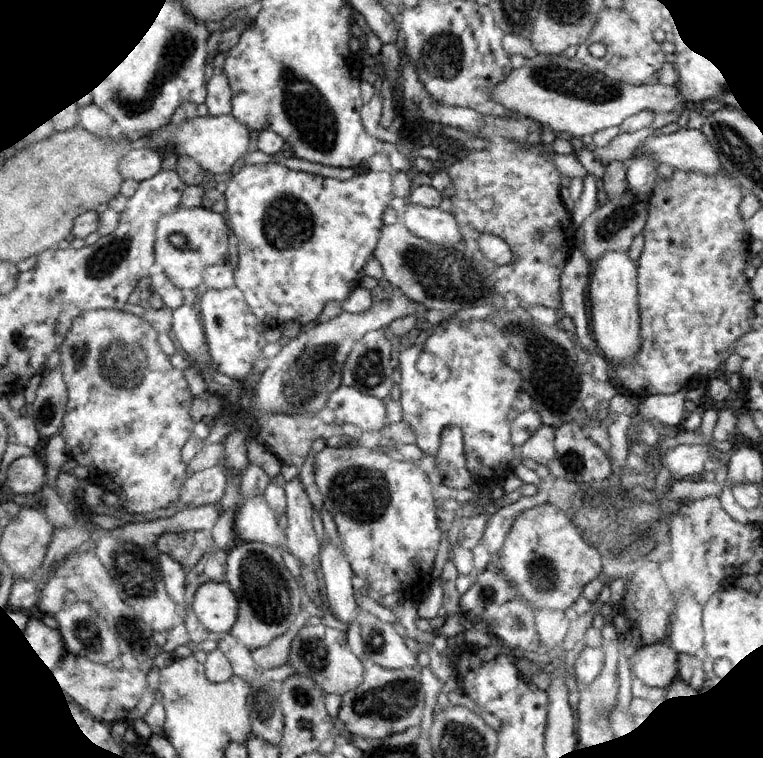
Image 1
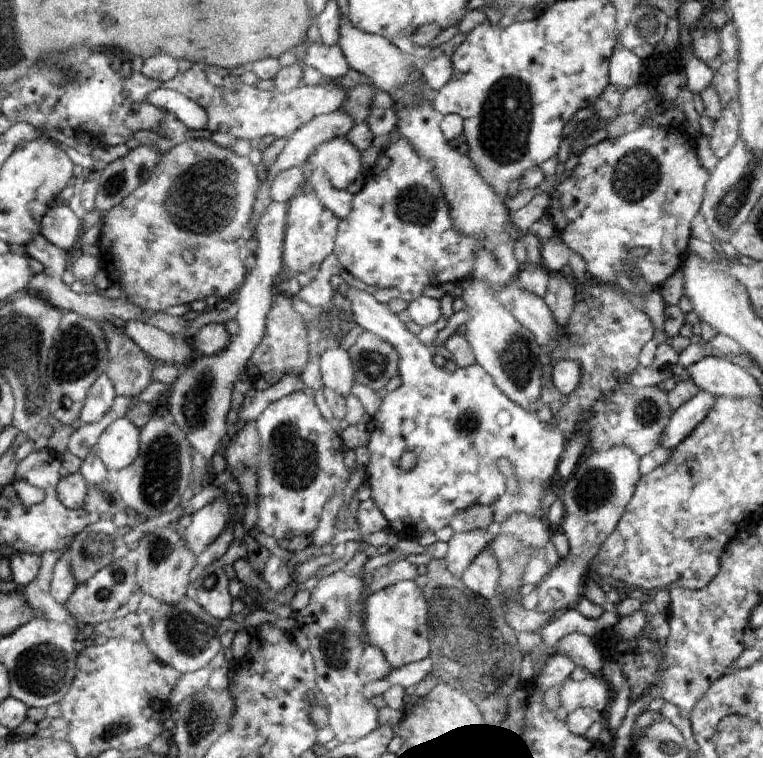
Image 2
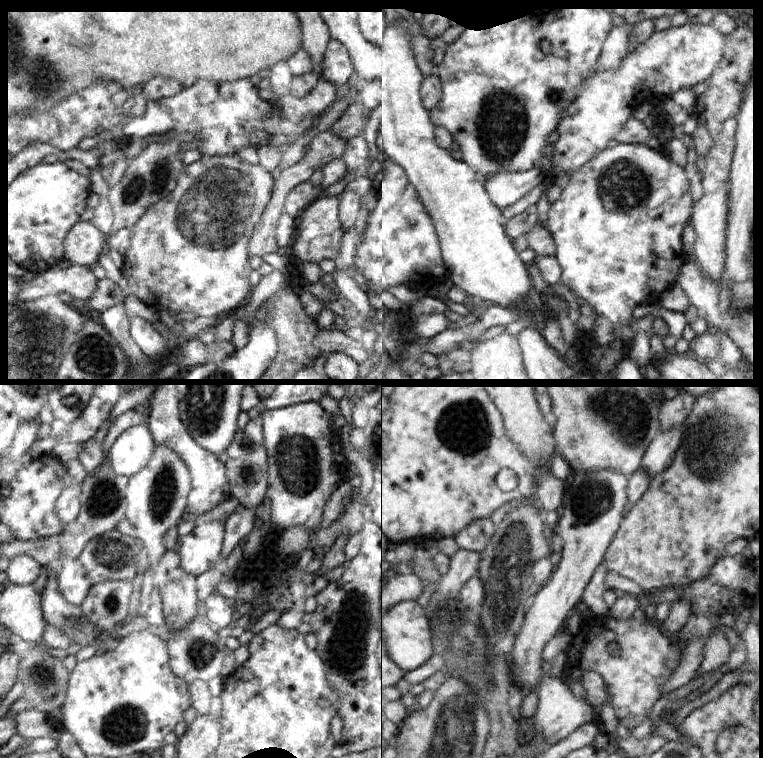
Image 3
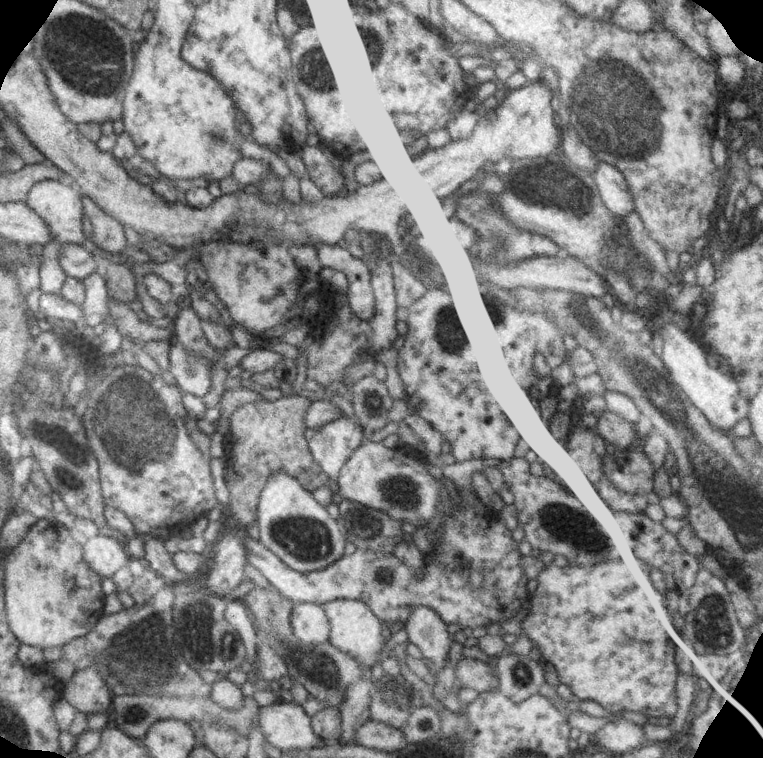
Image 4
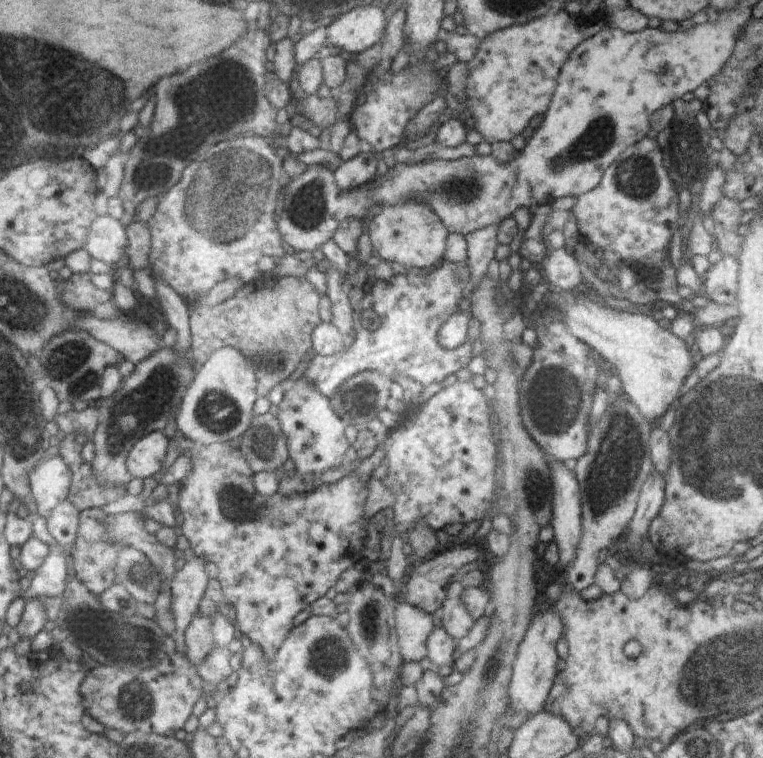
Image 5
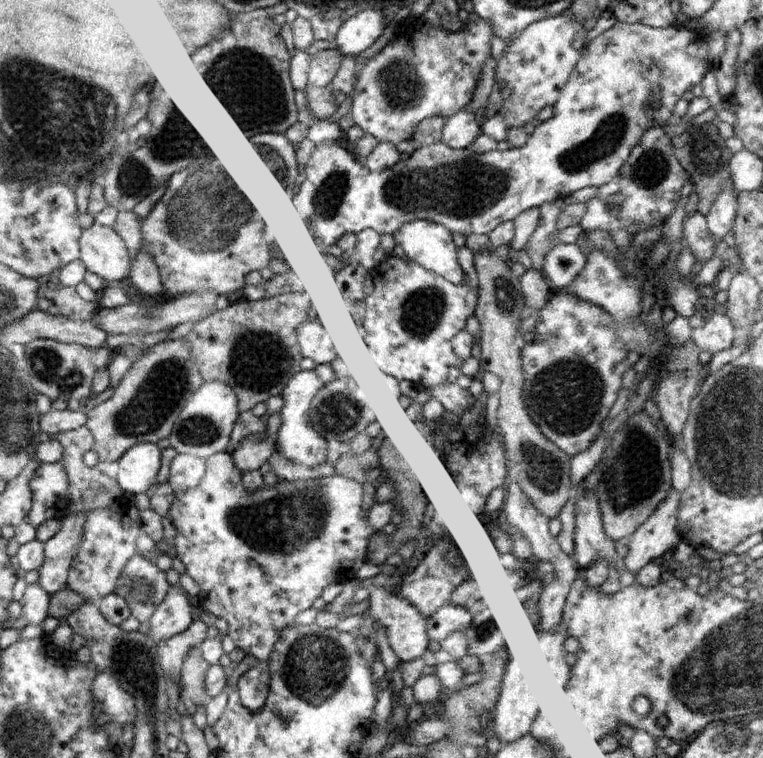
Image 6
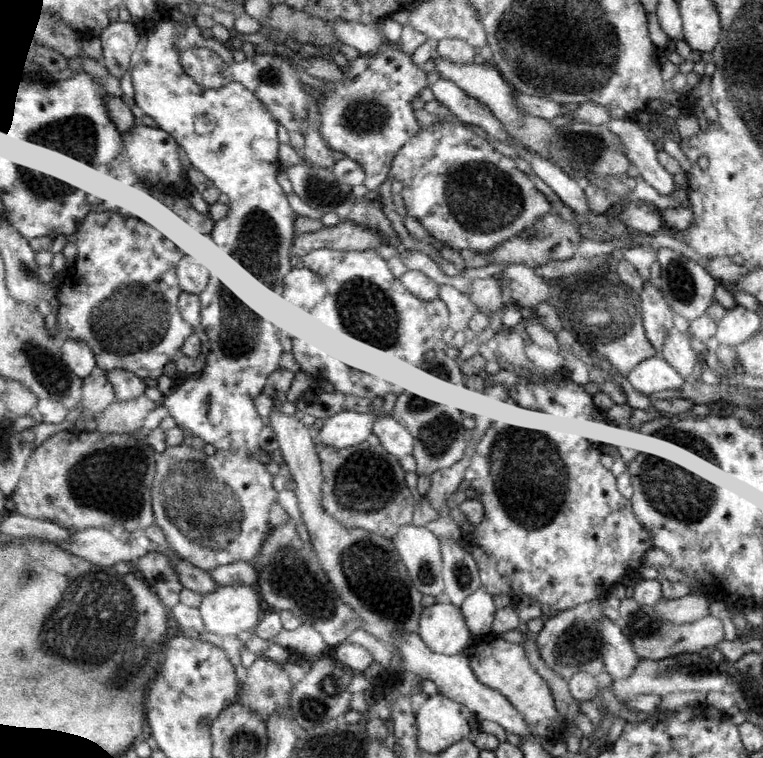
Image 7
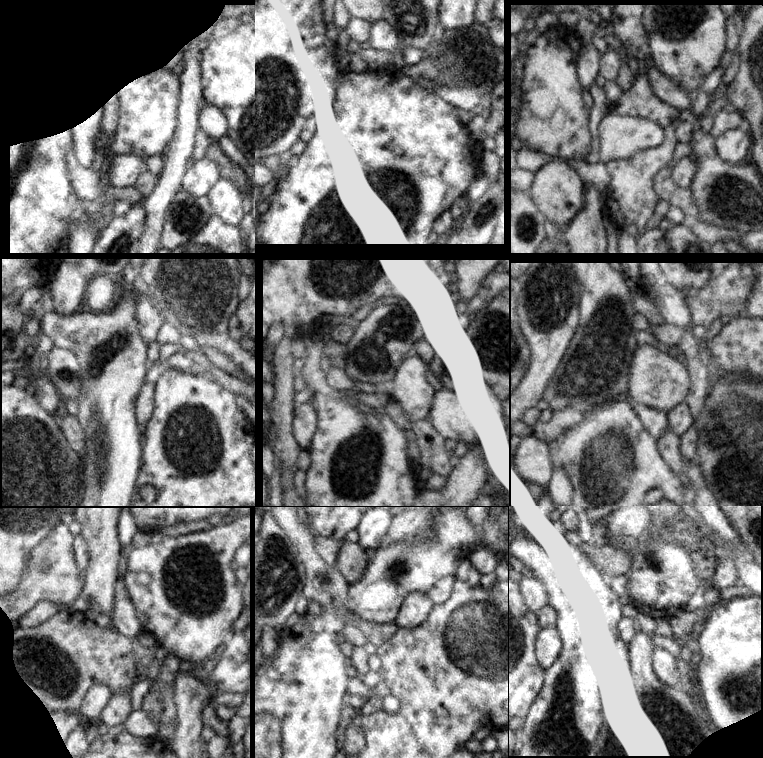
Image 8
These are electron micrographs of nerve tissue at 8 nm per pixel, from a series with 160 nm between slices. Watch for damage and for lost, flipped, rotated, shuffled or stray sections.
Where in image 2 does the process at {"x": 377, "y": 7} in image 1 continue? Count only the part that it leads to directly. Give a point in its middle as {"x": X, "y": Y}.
{"x": 625, "y": 69}

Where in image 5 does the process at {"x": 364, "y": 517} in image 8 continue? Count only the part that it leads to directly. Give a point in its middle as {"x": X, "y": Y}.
{"x": 411, "y": 233}

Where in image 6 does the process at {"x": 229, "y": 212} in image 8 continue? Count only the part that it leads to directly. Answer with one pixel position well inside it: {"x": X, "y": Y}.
{"x": 407, "y": 628}

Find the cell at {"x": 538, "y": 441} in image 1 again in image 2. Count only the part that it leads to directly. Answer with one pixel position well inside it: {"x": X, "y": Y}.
{"x": 463, "y": 547}

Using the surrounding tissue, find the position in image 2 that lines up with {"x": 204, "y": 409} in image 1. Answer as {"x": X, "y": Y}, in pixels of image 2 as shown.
{"x": 228, "y": 286}

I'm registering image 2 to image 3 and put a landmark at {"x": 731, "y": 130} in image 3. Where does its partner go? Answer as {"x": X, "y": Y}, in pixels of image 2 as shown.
{"x": 742, "y": 121}

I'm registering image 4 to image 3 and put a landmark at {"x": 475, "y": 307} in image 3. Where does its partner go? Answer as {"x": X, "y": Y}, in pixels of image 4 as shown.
{"x": 358, "y": 253}

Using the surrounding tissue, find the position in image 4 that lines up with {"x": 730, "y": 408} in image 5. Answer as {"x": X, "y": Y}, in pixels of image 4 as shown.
{"x": 596, "y": 91}

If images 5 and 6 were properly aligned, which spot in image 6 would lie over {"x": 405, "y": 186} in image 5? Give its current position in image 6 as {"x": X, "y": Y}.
{"x": 412, "y": 182}

